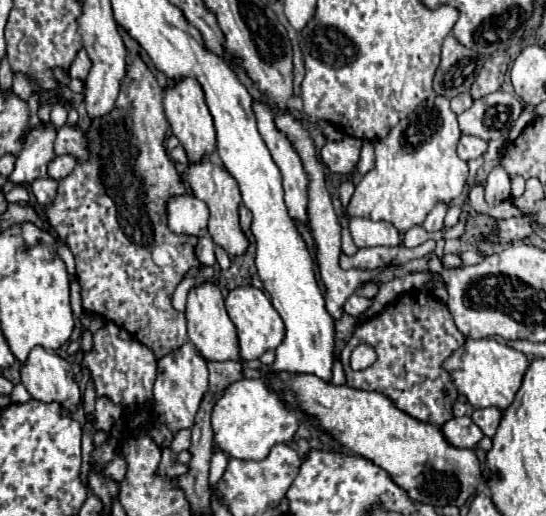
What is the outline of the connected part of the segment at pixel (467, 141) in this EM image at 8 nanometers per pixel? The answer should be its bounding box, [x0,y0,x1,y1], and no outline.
[457,136,487,160]

